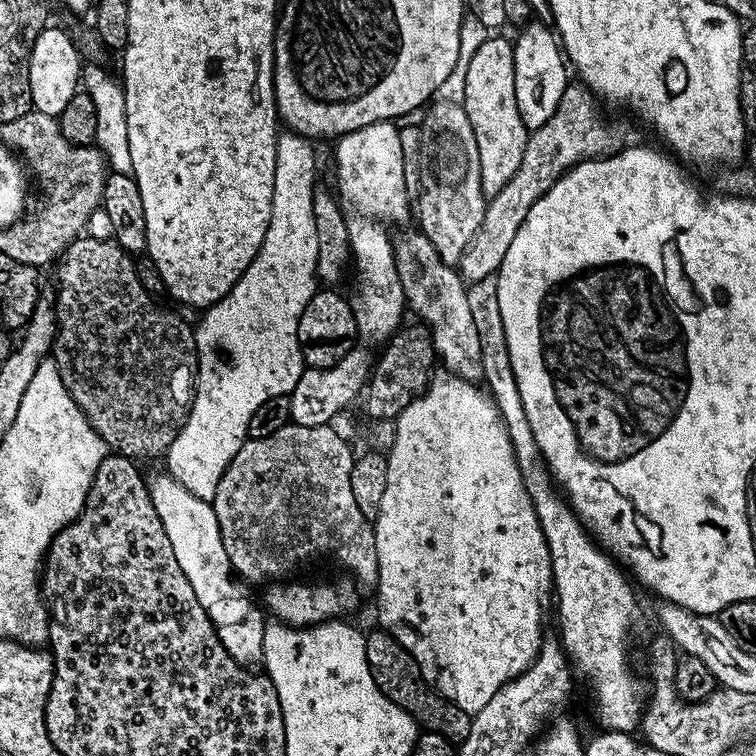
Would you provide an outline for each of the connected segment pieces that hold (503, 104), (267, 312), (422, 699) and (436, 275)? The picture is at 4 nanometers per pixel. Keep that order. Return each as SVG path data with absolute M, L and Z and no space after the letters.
M504 34L489 35L486 42L482 42L476 49L474 56L470 60L470 64L466 69L466 86L465 98L463 102L466 114L470 118L470 126L474 126L474 142L478 142L478 166L482 170L482 194L486 198L491 198L494 194L498 194L498 190L502 190L502 186L506 186L506 182L510 182L510 178L514 178L514 170L518 170L518 166L522 166L522 154L526 154L526 142L530 135L530 129L522 122L522 114L518 114L518 98L514 94L514 50L512 49L513 41L508 40Z
M284 130L276 137L276 165L274 166L274 198L272 199L272 213L270 214L270 222L266 230L266 238L262 242L262 246L258 250L258 254L254 258L254 262L250 262L250 266L242 274L242 278L238 278L238 282L228 292L228 295L213 304L211 308L203 313L204 316L200 320L200 325L195 325L196 334L196 358L198 367L196 369L196 387L192 397L192 409L186 418L186 422L182 426L182 430L178 434L178 438L174 438L174 442L168 448L166 453L166 461L168 460L167 471L171 473L178 482L182 484L195 498L212 501L214 494L218 490L218 482L222 478L222 474L226 470L226 466L230 464L230 458L234 458L234 454L238 454L238 450L248 439L248 427L250 426L250 418L254 418L254 410L258 410L258 406L262 406L262 402L266 402L275 396L288 396L294 390L294 386L298 382L298 378L304 372L306 367L304 355L300 349L298 342L298 318L302 318L302 310L306 310L306 302L310 302L310 298L318 291L318 277L316 267L318 266L318 235L315 229L315 202L314 194L318 189L316 183L316 154L312 150L313 141L307 136L300 136L291 130Z
M383 630L375 631L372 633L369 631L365 635L364 642L366 662L370 666L370 674L378 690L382 690L382 694L386 694L386 698L390 698L394 706L406 710L406 714L410 714L410 718L416 721L424 732L433 732L444 739L451 740L456 746L460 745L470 734L473 713L462 710L462 706L450 702L441 692L437 692L435 687L428 683L418 662L414 662L406 646L398 642L398 638Z
M413 230L408 232L394 244L396 250L396 273L402 282L404 298L409 309L417 312L419 319L426 325L431 338L432 346L437 357L444 359L443 367L447 371L460 376L464 380L473 382L483 381L482 351L478 338L478 329L474 326L474 317L470 314L470 306L466 303L468 293L466 281L453 265L442 262L438 258L438 250L430 246L430 238L426 238L423 232Z

